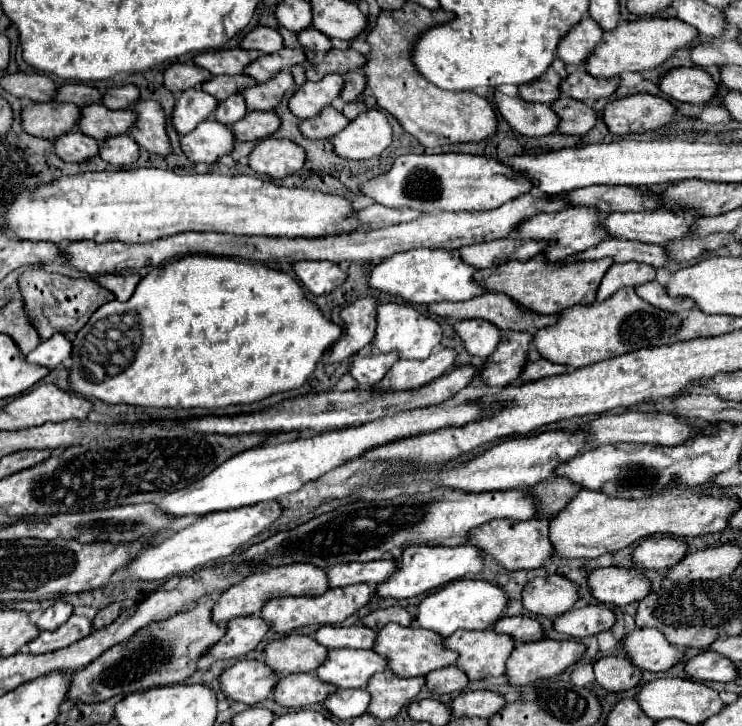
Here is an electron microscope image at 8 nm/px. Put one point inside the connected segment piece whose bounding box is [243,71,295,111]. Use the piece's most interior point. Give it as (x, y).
(266, 96)

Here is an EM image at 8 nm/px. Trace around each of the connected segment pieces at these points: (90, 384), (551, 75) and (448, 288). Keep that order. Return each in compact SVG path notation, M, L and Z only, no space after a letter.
M187 255L185 259L179 259L177 263L169 263L165 267L157 267L149 271L137 285L133 297L125 303L121 301L109 301L101 305L87 325L77 331L77 335L71 339L73 351L71 351L71 367L69 367L69 387L73 393L81 397L93 397L107 405L133 405L133 407L145 407L145 409L219 409L229 405L251 405L257 403L269 395L291 391L301 387L307 377L313 373L317 361L321 355L341 337L341 327L331 323L321 315L317 305L313 305L301 291L299 283L281 271L269 269L261 263L241 263L233 259L217 259L217 257L201 257L201 255Z
M555 59L553 67L549 67L549 71L539 81L533 81L533 83L527 83L525 87L519 87L519 93L525 101L551 105L559 99L559 95L561 95L559 85L563 83L565 77L567 77L565 63L561 59Z
M411 249L403 253L395 253L387 257L379 265L375 265L369 273L367 285L371 289L389 293L393 297L401 297L405 303L429 305L435 301L465 301L485 293L477 283L471 281L475 273L473 267L465 265L457 251L429 251L429 249Z

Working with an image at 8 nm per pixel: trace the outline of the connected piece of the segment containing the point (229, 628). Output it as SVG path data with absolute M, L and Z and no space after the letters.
M259 615L237 617L225 625L225 635L207 649L205 657L211 655L215 659L233 659L247 655L269 631L269 625Z

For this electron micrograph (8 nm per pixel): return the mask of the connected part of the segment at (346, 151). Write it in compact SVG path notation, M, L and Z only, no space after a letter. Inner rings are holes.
M369 109L333 137L333 147L345 159L371 159L391 145L391 125L381 109Z

